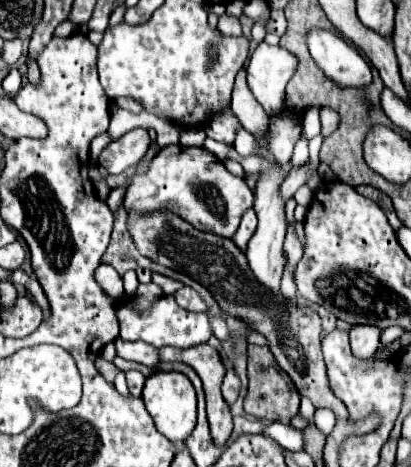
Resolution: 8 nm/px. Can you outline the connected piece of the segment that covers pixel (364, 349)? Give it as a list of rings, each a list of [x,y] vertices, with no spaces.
[[[353,326],[349,332],[349,340],[351,340],[351,352],[357,358],[371,358],[377,350],[379,350],[379,336],[381,330],[379,328],[371,328],[371,326]]]

